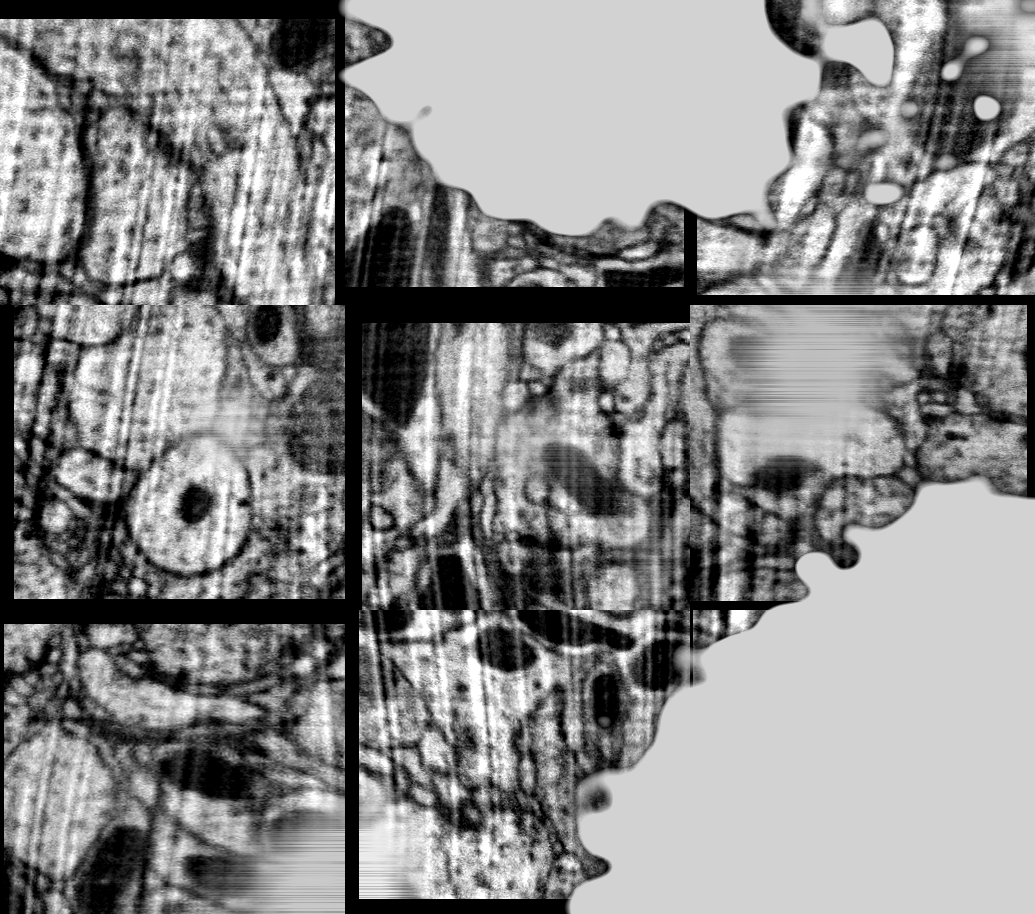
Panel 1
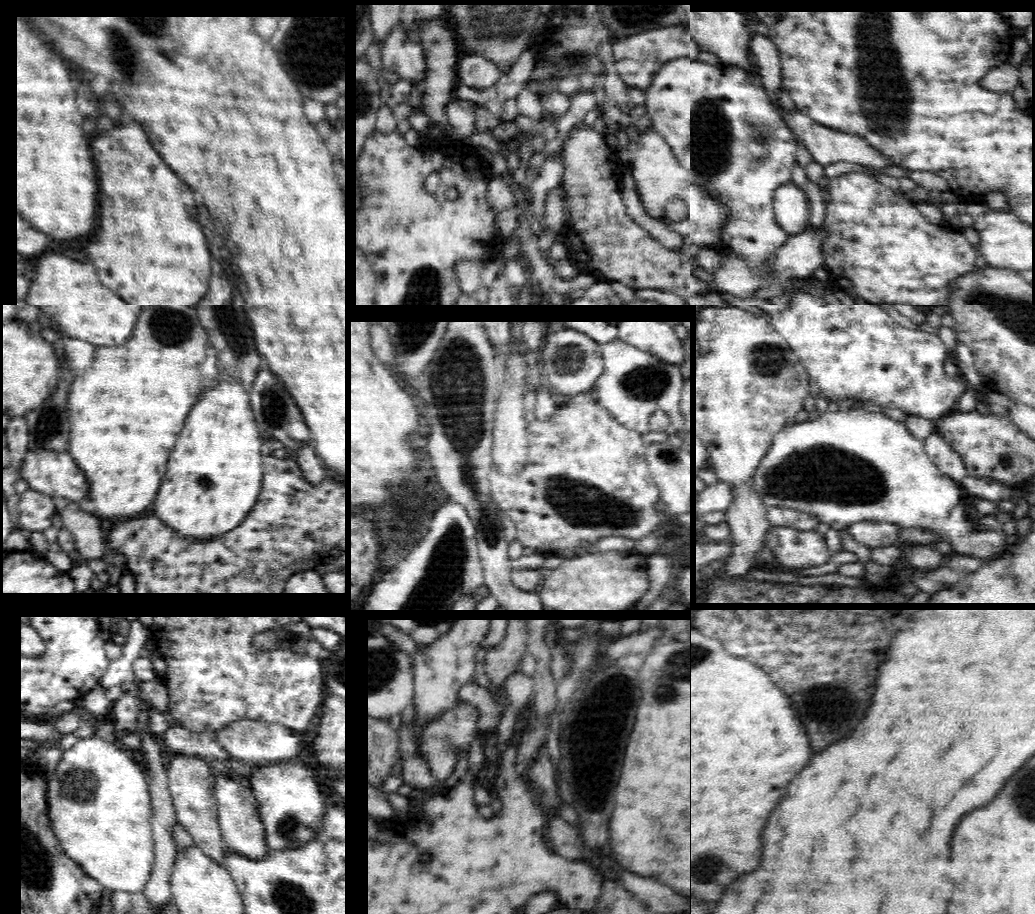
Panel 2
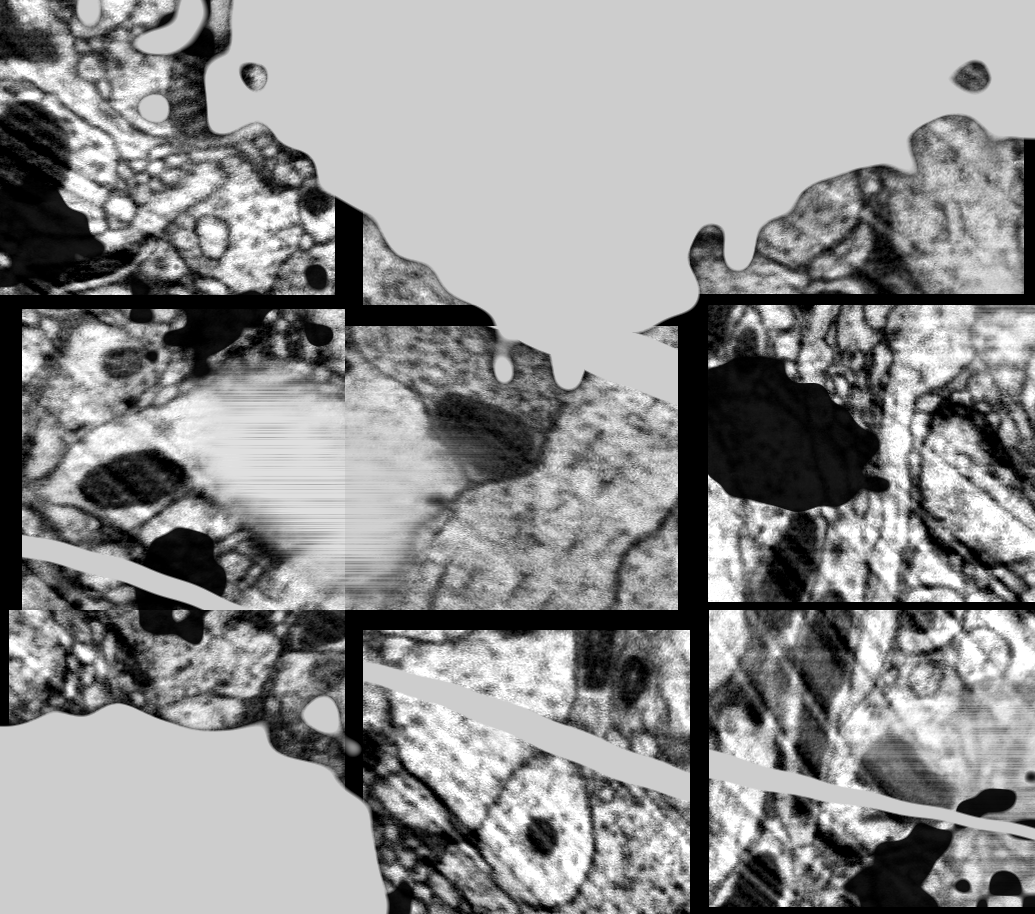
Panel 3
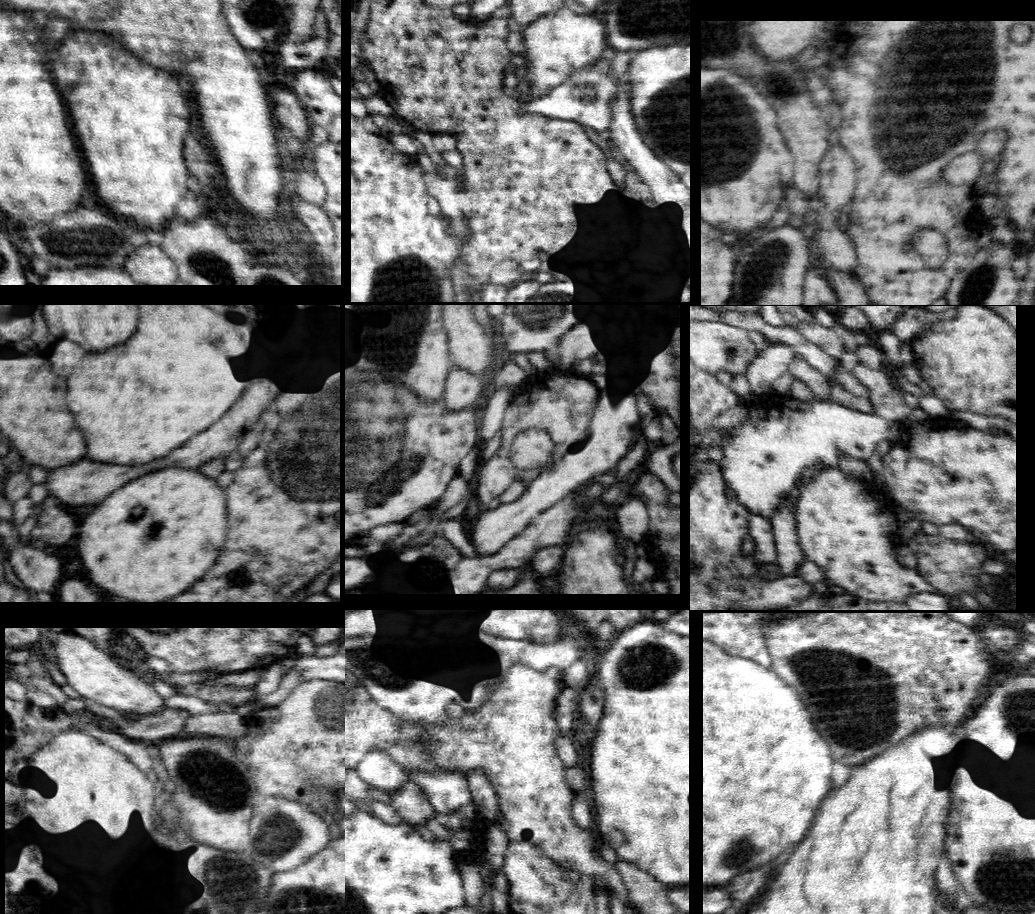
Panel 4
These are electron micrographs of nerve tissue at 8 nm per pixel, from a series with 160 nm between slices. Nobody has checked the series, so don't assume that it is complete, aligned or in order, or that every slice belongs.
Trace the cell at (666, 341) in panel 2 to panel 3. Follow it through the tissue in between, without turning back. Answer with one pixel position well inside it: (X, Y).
(31, 348)

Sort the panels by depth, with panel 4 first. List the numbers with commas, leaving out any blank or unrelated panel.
4, 1, 3, 2

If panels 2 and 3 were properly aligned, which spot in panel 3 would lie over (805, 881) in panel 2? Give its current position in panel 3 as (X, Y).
(455, 589)

